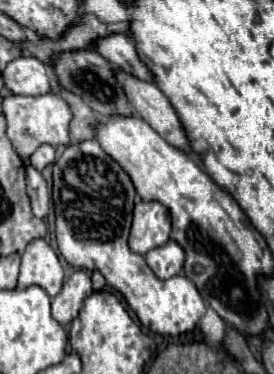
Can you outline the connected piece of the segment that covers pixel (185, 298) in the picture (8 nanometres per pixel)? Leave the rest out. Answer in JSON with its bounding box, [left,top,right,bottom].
[54,140,206,336]

